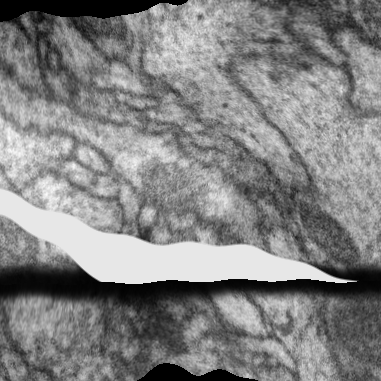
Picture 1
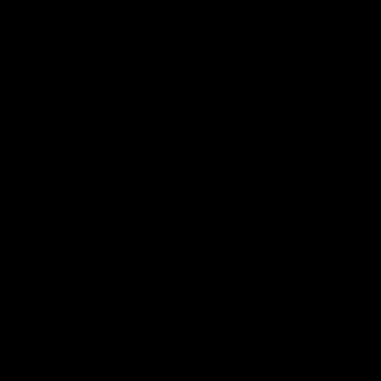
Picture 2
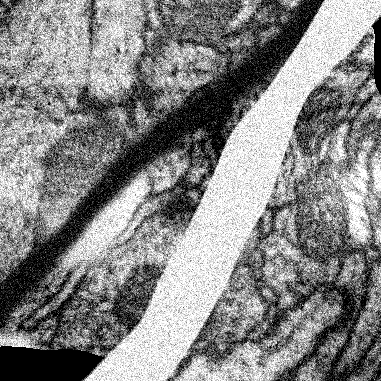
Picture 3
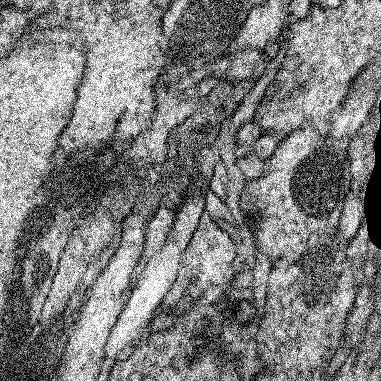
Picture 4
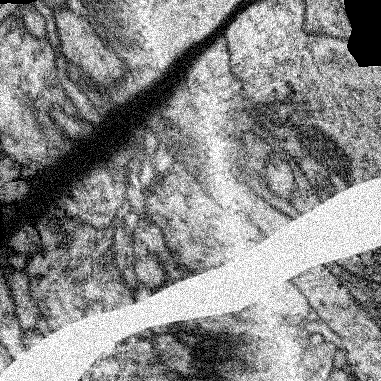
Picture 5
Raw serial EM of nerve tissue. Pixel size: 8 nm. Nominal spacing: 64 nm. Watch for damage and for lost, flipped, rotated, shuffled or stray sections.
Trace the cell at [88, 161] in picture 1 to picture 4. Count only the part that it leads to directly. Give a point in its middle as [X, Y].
[248, 134]

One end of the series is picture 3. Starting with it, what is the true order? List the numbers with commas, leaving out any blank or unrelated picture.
3, 4, 5, 1

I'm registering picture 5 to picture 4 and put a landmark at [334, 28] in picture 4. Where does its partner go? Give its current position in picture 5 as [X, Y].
[0, 53]

